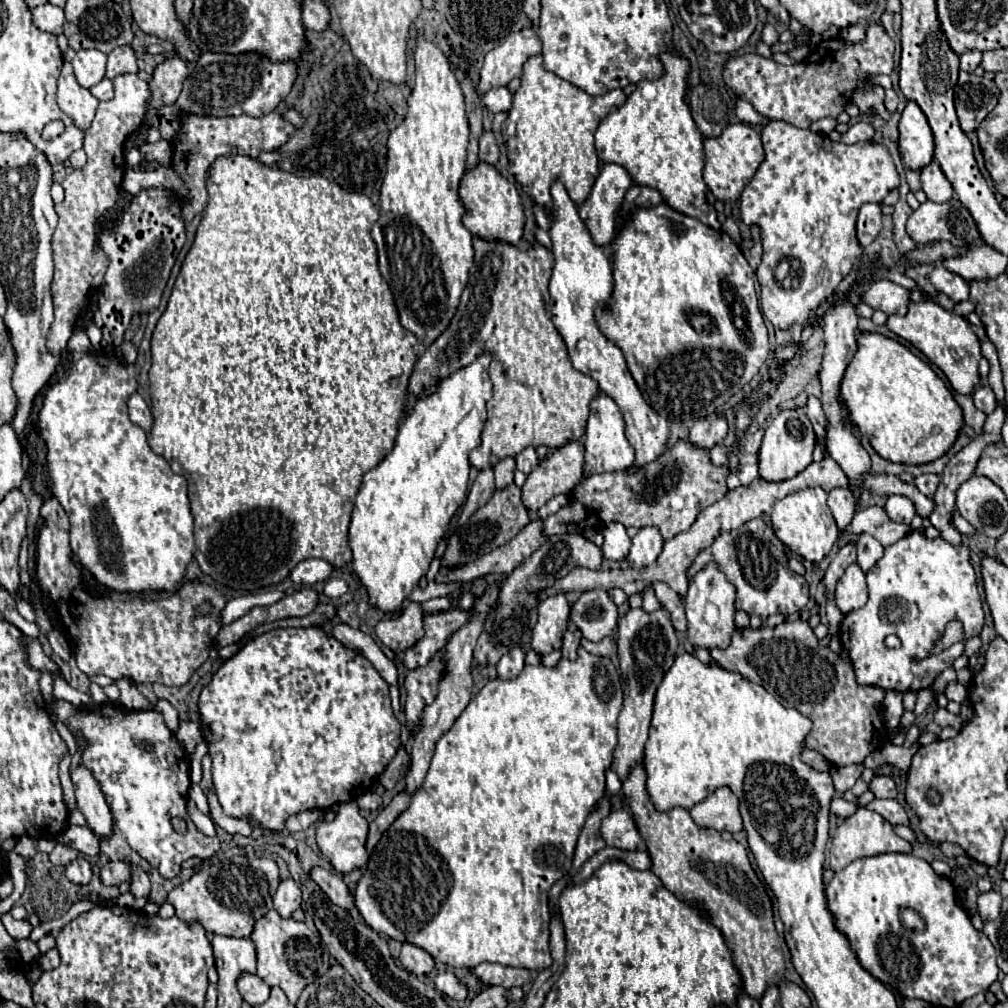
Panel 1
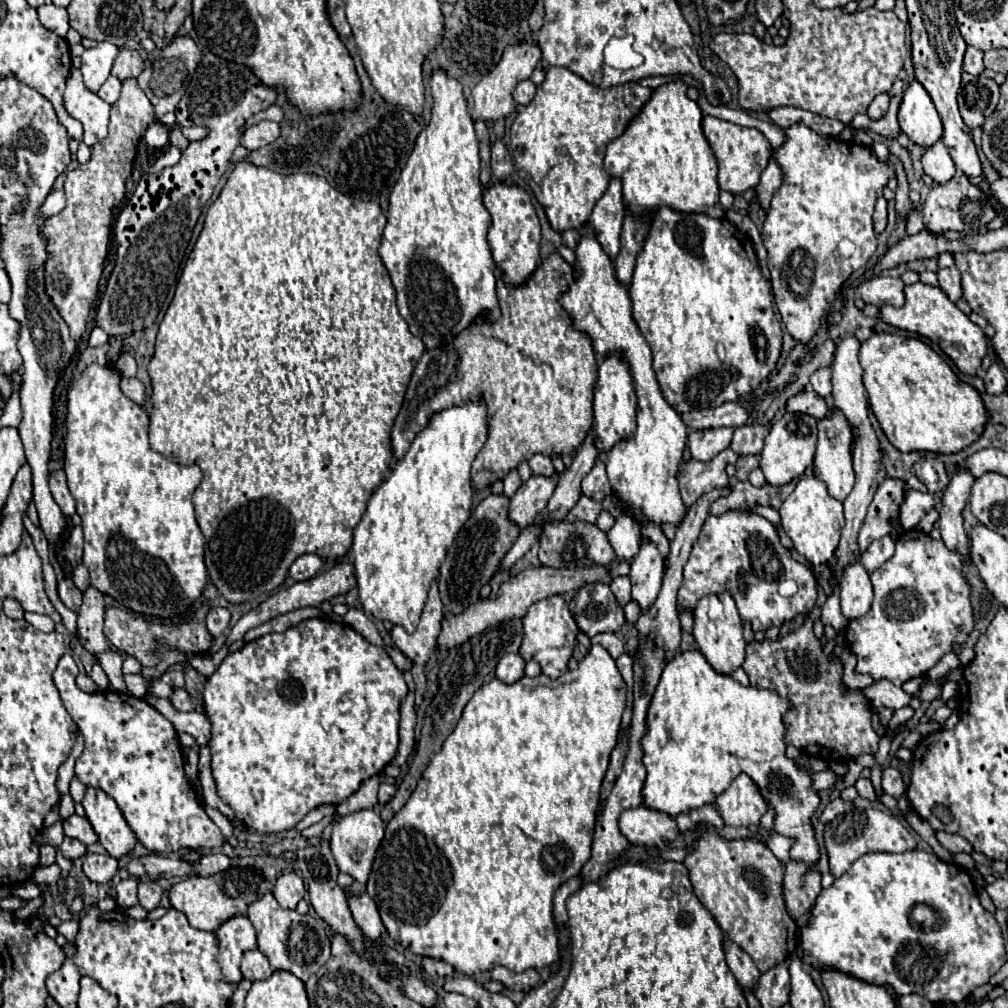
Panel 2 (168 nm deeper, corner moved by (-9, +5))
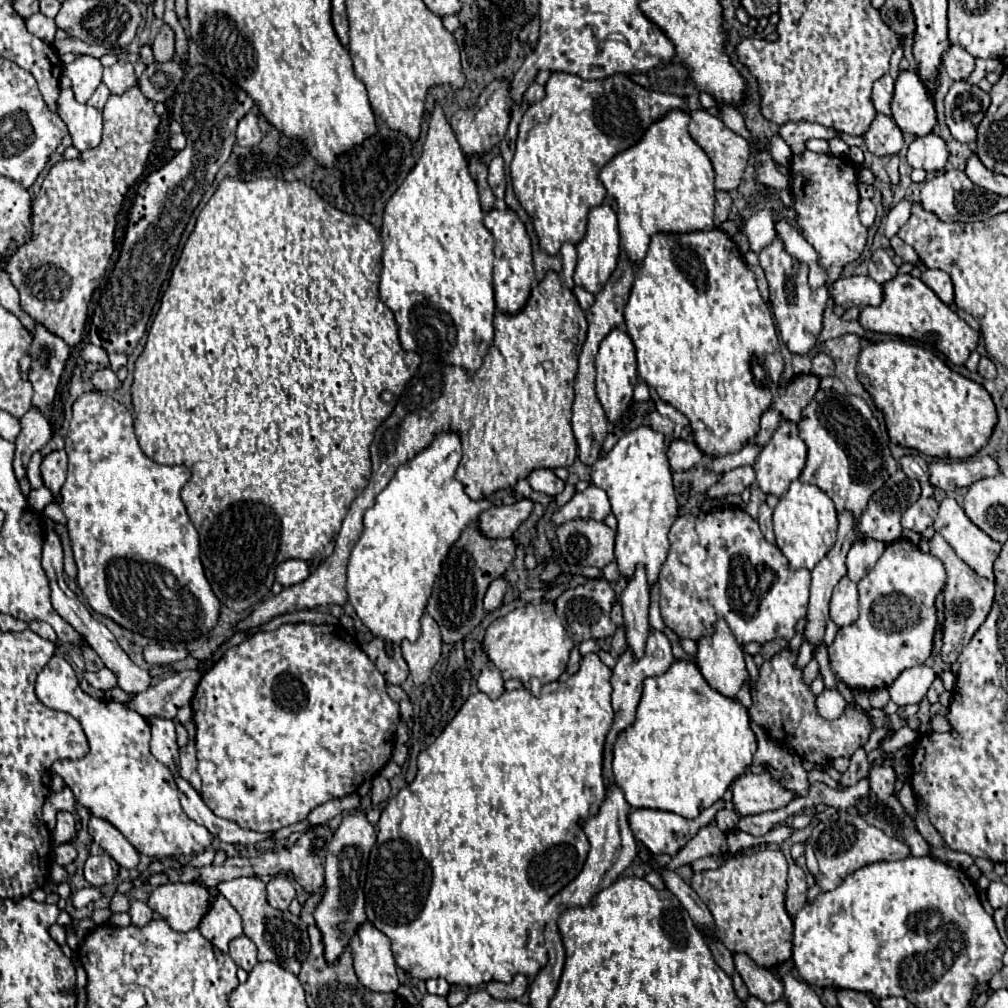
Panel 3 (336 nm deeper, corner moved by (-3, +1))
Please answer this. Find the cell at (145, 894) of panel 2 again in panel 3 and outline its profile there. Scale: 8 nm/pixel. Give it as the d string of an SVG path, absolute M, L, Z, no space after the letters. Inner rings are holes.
M134 900L130 904L128 914L130 914L130 920L132 920L132 924L136 928L144 928L152 920L152 916L154 916L154 912L148 908L148 904L144 900Z

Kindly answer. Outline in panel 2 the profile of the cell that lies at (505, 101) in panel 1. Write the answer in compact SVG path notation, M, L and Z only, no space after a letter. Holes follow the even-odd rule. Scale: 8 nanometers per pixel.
M524 80L524 82L520 82L516 88L514 88L514 100L516 100L516 104L528 104L532 98L534 98L534 94L536 94L536 86L530 82L530 80Z

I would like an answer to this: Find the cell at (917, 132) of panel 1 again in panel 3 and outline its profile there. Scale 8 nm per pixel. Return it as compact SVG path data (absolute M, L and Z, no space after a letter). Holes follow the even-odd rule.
M900 70L894 82L892 118L902 132L926 136L936 124L936 112L928 88L916 70Z

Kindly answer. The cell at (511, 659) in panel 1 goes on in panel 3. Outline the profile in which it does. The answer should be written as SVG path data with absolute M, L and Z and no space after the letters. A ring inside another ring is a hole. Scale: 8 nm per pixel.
M488 662L486 668L482 668L482 672L478 674L476 688L478 688L480 692L484 692L486 696L490 696L492 700L496 700L496 698L504 692L504 680L502 680L500 670L498 670L494 664Z

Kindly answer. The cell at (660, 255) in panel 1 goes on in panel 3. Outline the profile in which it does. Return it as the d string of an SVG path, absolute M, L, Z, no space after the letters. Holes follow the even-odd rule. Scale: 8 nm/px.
M714 228L708 232L690 232L690 234L656 234L650 242L648 254L644 258L644 262L638 266L636 272L636 280L632 286L632 294L630 300L624 308L624 318L626 318L626 330L634 340L636 346L636 356L638 356L638 376L670 406L674 406L678 412L682 412L692 428L692 436L694 436L694 444L712 458L724 456L724 454L732 454L742 450L748 440L752 440L758 434L760 428L760 416L770 408L774 394L778 392L778 382L784 370L784 362L782 362L782 354L780 354L780 342L778 342L778 334L776 328L772 324L772 312L770 306L762 300L758 286L756 286L756 278L750 272L750 268L746 266L740 250L736 248L736 244L732 242L732 238Z

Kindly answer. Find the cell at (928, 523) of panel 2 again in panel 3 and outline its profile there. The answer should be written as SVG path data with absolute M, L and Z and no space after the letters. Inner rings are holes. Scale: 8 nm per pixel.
M948 496L948 498L944 498L944 500L940 502L940 510L938 510L934 528L936 528L936 532L954 548L954 552L956 552L970 568L974 568L980 576L994 580L992 564L994 564L994 560L998 558L998 554L1000 554L1000 544L998 544L996 540L992 540L988 534L984 534L978 526L974 526L974 524L970 522L970 518L964 514L964 510L958 506L958 502L956 502L954 498Z

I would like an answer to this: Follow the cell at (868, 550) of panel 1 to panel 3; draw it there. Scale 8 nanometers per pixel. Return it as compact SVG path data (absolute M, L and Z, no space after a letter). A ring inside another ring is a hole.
M860 538L852 544L848 556L846 556L846 576L854 582L862 580L870 568L874 568L874 564L878 562L878 558L882 556L886 544L872 540L872 538Z

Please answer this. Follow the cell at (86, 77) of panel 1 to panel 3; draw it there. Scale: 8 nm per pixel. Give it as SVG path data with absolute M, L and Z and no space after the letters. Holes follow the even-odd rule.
M80 56L76 62L64 66L64 74L72 80L72 90L74 98L78 102L86 102L92 92L100 86L102 82L102 64L98 58L92 56Z

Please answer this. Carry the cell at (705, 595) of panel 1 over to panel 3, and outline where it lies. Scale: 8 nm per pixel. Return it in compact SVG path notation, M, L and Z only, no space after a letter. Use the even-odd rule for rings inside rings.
M724 620L716 622L712 636L698 640L696 658L704 680L722 696L736 698L738 690L748 684L742 648Z

